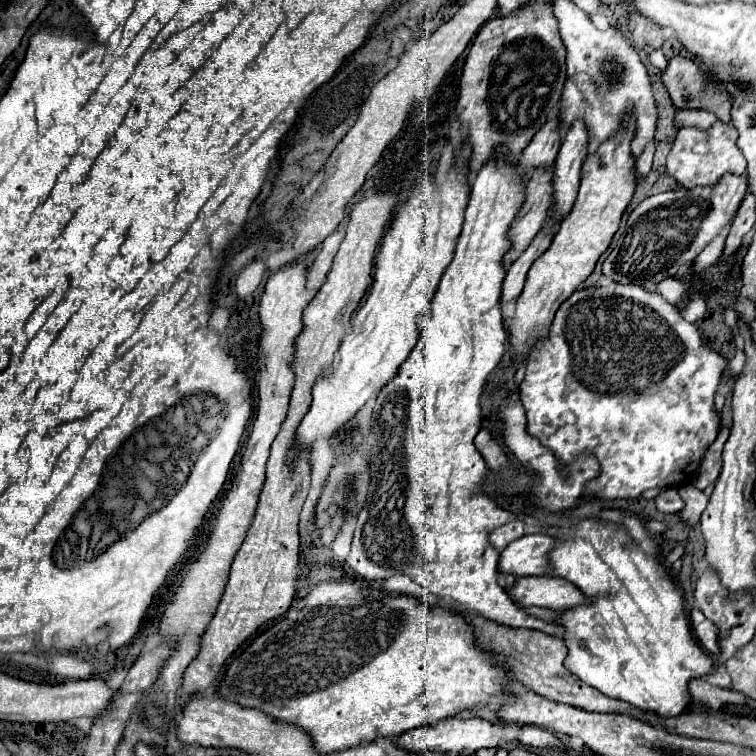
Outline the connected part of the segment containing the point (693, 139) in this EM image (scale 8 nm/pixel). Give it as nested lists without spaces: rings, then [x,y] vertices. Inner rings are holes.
[[[716,122],[710,130],[702,132],[698,128],[680,128],[674,140],[674,146],[666,160],[666,170],[674,176],[684,188],[696,186],[714,186],[724,174],[744,174],[746,158],[736,146],[738,132],[732,124]]]

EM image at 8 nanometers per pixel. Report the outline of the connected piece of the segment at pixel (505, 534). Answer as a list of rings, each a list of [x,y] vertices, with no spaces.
[[[512,520],[496,530],[490,532],[490,540],[492,540],[492,546],[502,550],[506,544],[518,540],[520,536],[524,536],[524,522],[522,520]]]

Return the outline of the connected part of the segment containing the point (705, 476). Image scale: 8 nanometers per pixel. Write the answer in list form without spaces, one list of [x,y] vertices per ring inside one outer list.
[[[722,426],[720,432],[718,432],[716,442],[708,448],[708,454],[702,460],[702,466],[700,466],[700,470],[694,478],[694,486],[698,490],[704,490],[704,488],[712,486],[716,482],[716,478],[720,474],[720,464],[722,464],[722,446],[728,440],[728,434],[730,434],[730,430],[726,426]]]

